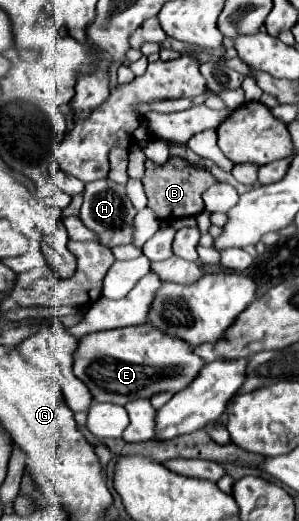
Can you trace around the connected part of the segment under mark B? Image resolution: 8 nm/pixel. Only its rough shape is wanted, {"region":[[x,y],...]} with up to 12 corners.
{"region":[[181,158],[143,178],[147,206],[159,220],[197,216],[201,194],[217,182]]}

